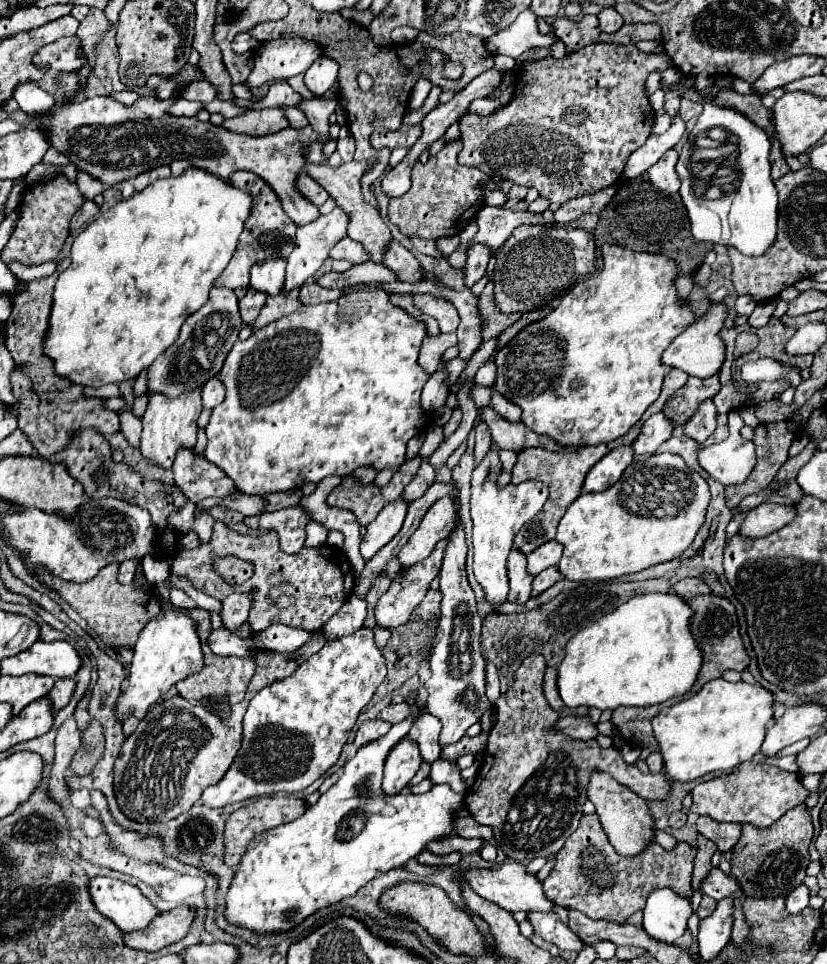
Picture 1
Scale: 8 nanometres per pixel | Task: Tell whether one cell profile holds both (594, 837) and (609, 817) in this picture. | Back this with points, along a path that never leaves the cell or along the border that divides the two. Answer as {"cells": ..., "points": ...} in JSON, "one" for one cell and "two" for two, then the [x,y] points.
{"cells":"two","points":[[594,814],[598,815],[603,831],[606,833],[613,849],[620,856],[636,857],[644,853],[645,849],[648,849],[648,846],[655,842]]}

